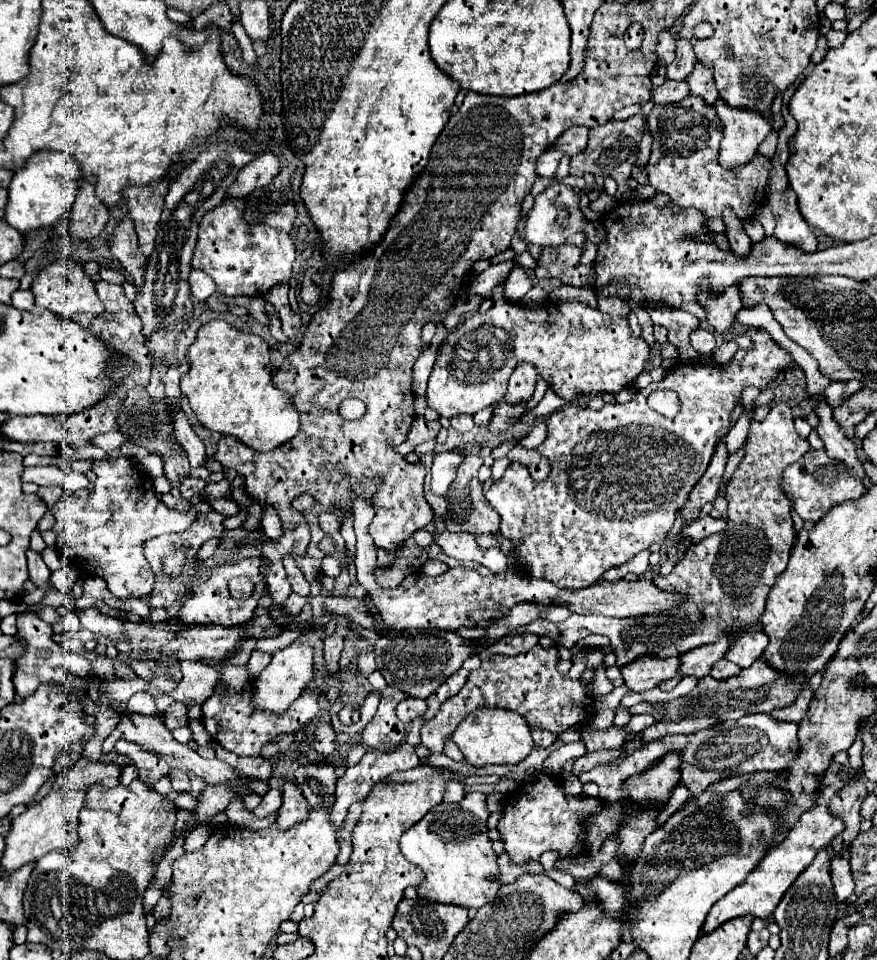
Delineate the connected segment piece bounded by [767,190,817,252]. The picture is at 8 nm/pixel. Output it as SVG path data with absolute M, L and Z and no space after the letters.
M781 190L769 196L769 206L773 208L773 216L777 220L775 238L783 244L797 246L803 252L817 250L817 238L813 228L803 220L797 208L797 196L793 190Z

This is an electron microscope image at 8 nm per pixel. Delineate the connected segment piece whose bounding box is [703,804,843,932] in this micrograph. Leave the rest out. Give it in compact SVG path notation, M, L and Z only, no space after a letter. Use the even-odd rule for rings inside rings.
M825 804L813 806L811 810L803 812L801 818L795 822L795 826L787 832L785 840L765 854L763 862L751 872L751 876L745 882L741 882L735 890L731 890L727 898L721 898L715 904L715 910L711 910L711 914L707 916L703 930L711 932L719 924L745 914L751 914L755 918L767 918L769 914L773 914L775 906L779 904L779 898L783 898L783 894L795 882L795 878L815 860L815 854L819 850L831 844L831 838L841 834L841 830L843 830L843 820L833 816Z

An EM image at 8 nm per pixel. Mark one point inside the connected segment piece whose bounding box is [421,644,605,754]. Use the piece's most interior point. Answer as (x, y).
(528, 684)

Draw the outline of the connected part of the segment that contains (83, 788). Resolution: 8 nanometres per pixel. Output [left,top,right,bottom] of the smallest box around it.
[1,758,121,876]

